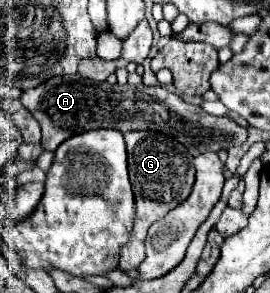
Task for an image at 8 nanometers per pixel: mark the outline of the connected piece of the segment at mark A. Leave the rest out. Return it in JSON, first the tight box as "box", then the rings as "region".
{"box":[21,74,247,156],"region":[[[71,74],[45,80],[37,88],[25,90],[21,94],[21,102],[23,106],[27,106],[27,110],[31,110],[31,114],[41,124],[43,148],[49,152],[55,152],[63,140],[93,128],[115,128],[121,132],[159,130],[183,142],[193,156],[205,154],[205,150],[219,152],[221,148],[239,146],[247,140],[247,130],[237,122],[205,114],[199,106],[185,102],[181,96],[169,92],[165,86],[155,88],[149,88],[145,84],[109,86],[109,82],[97,82],[83,78],[81,74]]]}

